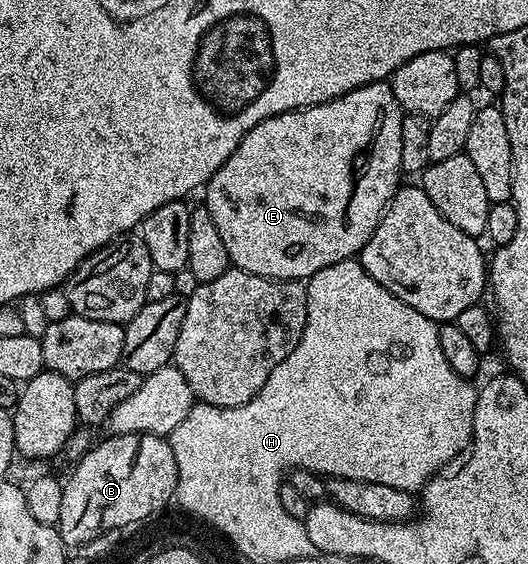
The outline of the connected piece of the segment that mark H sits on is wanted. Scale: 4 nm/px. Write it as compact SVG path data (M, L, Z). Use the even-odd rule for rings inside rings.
M357 258L335 262L335 266L327 266L327 270L319 270L314 276L310 276L305 284L305 297L307 314L303 334L295 350L291 350L291 354L287 354L287 358L279 362L275 370L271 370L271 378L263 382L263 390L259 390L259 394L255 394L251 402L234 408L216 408L210 404L194 403L187 418L183 418L183 422L179 422L179 426L175 426L175 430L169 433L167 439L175 454L177 467L175 500L178 505L205 512L209 508L209 488L213 488L213 480L225 480L225 484L233 480L233 486L217 486L217 494L211 494L211 502L215 502L215 496L239 496L239 492L268 490L273 492L273 508L283 508L283 502L279 502L279 496L275 496L275 492L279 492L282 486L282 481L277 480L277 471L280 468L285 468L284 470L307 468L322 478L342 476L348 480L379 482L383 486L395 486L399 490L416 493L444 469L441 468L444 464L449 464L456 458L457 451L461 447L464 449L470 443L478 389L472 388L469 385L472 383L466 377L455 374L455 370L447 366L447 358L443 358L443 349L439 346L438 325L434 321L428 320L423 314L407 306L403 298L395 298L391 290L379 286L379 282L375 282L375 278L367 274L367 270Z

